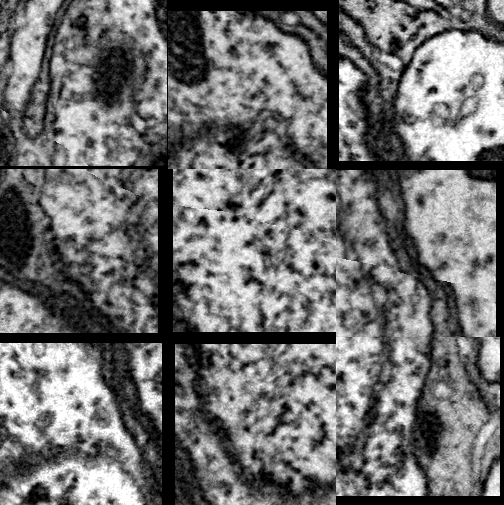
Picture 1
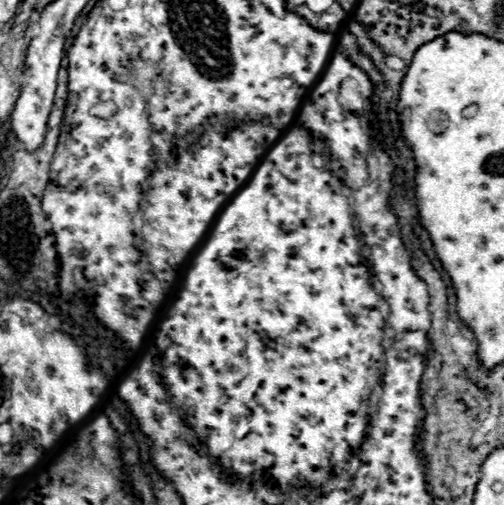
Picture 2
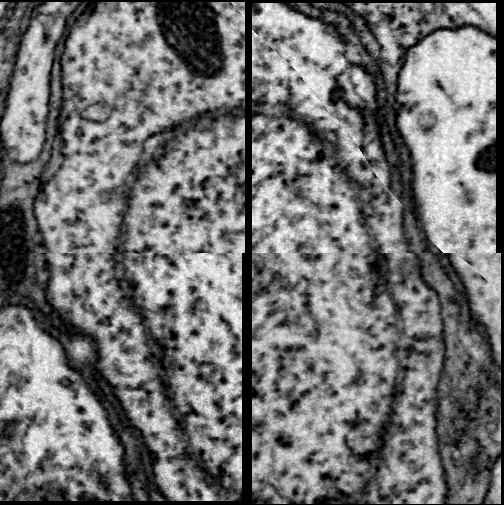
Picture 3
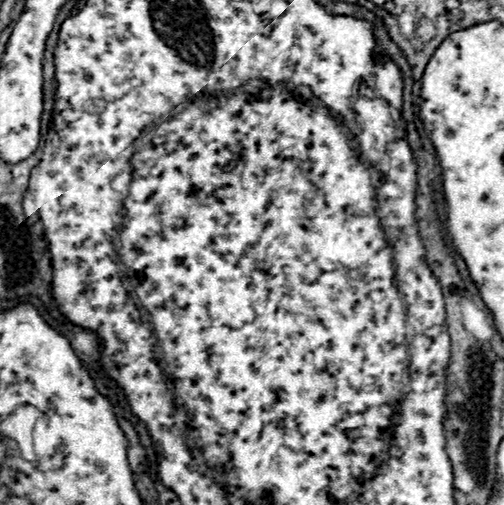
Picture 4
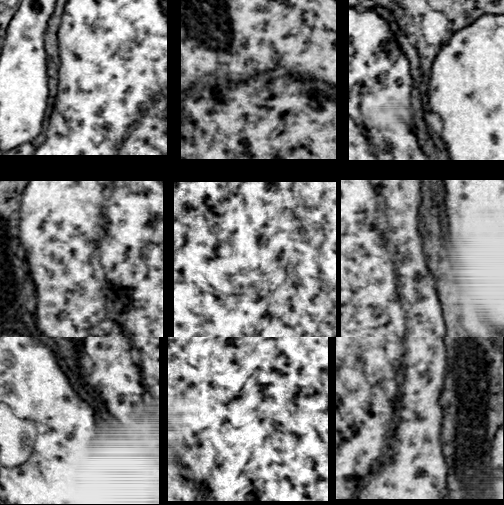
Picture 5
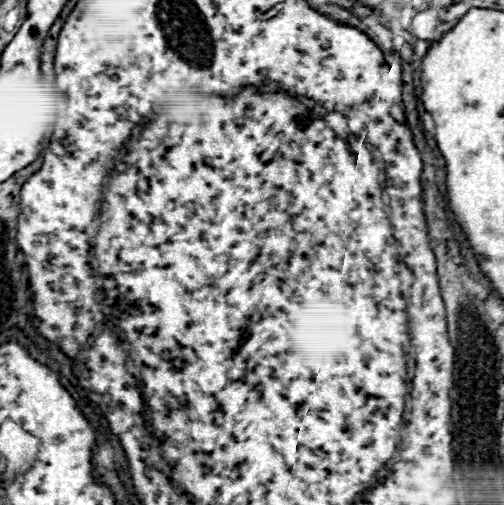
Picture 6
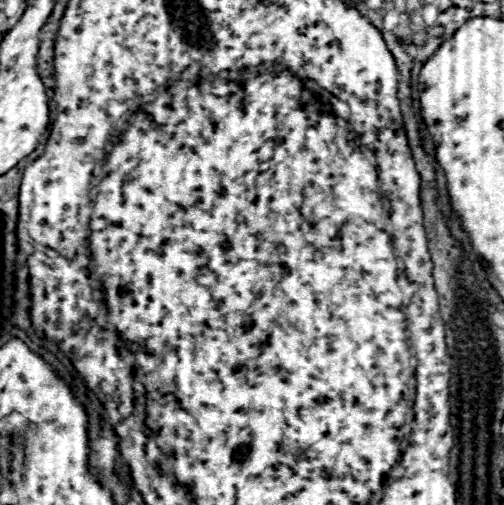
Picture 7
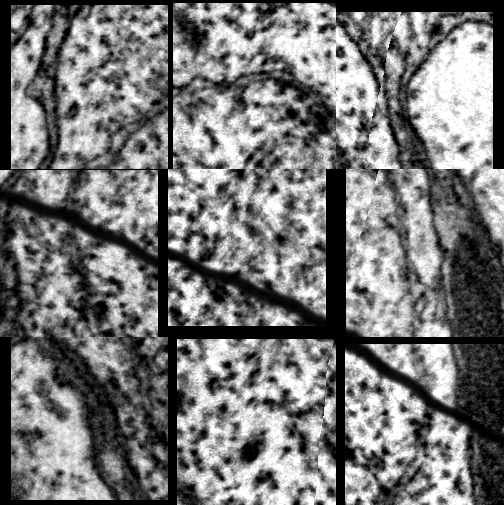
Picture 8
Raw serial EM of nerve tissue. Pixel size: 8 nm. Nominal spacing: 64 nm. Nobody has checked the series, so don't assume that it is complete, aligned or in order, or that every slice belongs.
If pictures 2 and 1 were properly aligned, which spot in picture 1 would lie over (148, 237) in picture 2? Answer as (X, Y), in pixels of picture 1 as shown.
(134, 229)

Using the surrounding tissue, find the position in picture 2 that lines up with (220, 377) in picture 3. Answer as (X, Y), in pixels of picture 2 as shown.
(207, 363)

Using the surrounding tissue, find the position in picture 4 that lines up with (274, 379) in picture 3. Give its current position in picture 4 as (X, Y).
(276, 368)

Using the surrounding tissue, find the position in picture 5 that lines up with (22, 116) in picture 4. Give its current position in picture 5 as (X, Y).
(26, 97)

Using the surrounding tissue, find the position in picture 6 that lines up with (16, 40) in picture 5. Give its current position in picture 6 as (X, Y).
(15, 65)

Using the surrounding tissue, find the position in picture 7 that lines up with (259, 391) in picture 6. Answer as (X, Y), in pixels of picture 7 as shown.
(262, 380)

